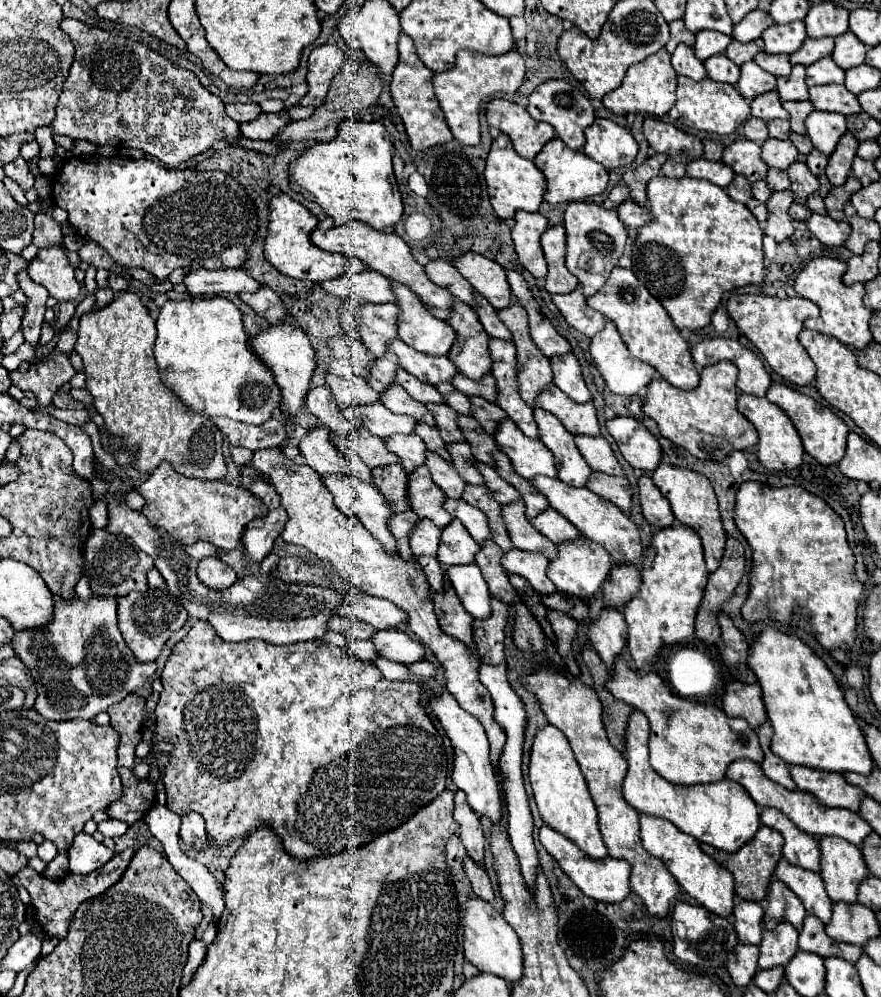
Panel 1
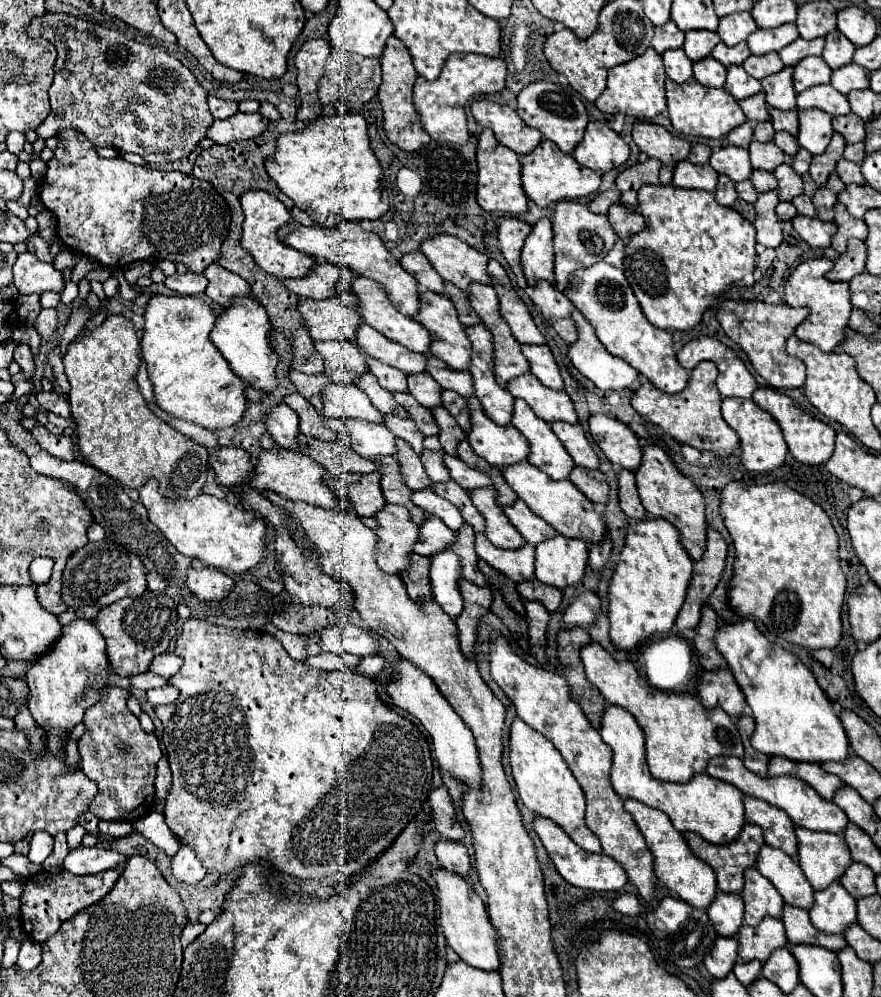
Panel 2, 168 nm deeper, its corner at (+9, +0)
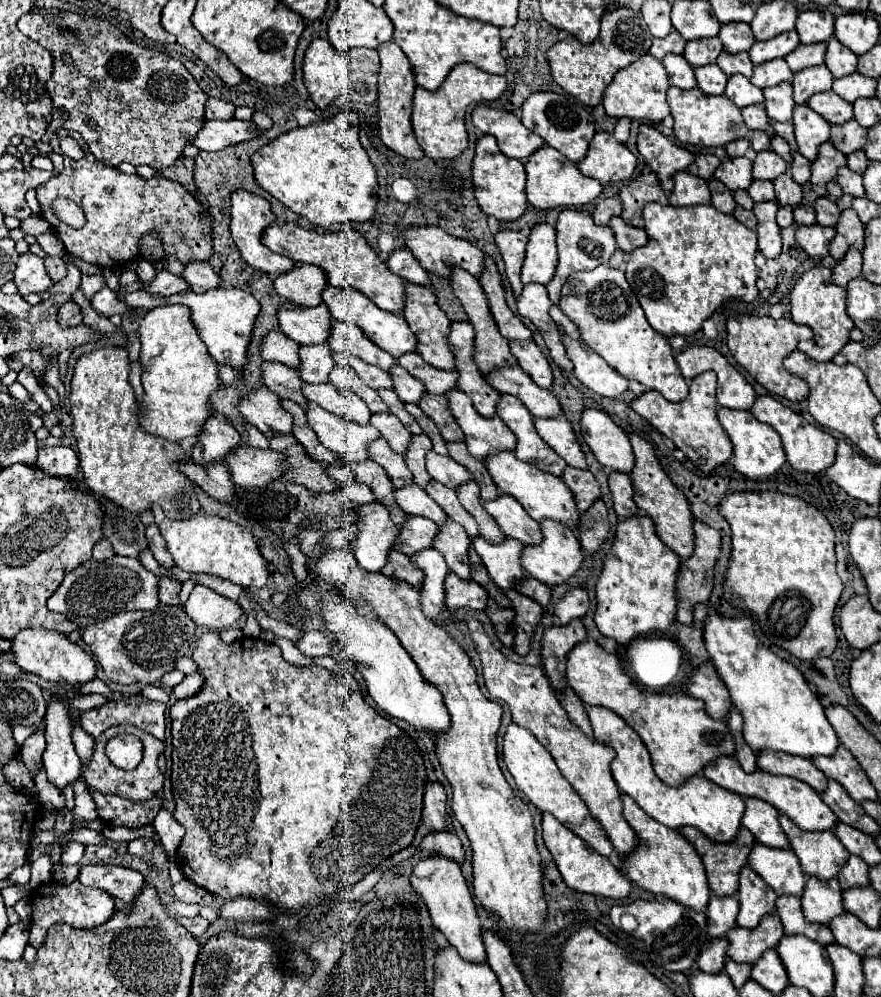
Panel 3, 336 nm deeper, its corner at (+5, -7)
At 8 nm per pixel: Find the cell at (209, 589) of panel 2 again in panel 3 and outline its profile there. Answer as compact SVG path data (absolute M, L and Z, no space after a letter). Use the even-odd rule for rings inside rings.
M200 584L194 586L184 610L194 620L194 624L206 626L216 632L222 628L234 626L242 616L240 604Z

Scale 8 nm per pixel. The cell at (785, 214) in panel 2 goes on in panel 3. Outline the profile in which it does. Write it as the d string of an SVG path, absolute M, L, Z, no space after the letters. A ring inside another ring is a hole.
M780 206L778 208L778 226L780 228L786 228L786 226L790 226L790 224L794 224L794 214L792 214L792 206Z

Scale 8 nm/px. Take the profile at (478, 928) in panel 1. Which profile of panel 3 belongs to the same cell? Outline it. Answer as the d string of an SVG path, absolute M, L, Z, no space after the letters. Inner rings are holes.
M432 856L426 860L420 860L412 872L410 878L414 890L424 898L428 912L432 916L434 926L446 936L446 940L458 950L462 958L468 962L486 962L486 948L482 940L482 922L478 918L478 910L474 904L474 898L466 886L466 880L460 872L460 866L454 860L448 860L444 856Z

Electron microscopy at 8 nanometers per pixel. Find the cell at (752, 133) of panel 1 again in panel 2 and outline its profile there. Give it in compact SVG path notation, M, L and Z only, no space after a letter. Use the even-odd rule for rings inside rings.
M744 123L744 125L740 125L738 129L734 129L734 131L730 131L730 133L726 135L726 141L728 141L730 145L744 147L744 149L750 145L752 139L754 139L754 135L752 135L752 127L750 127L750 123Z

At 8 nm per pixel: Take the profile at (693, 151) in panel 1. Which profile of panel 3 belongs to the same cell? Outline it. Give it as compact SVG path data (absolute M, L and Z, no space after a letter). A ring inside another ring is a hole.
M646 124L640 126L636 146L638 146L638 152L644 156L646 164L652 168L652 172L658 174L662 190L666 194L670 194L672 190L674 174L680 170L686 170L694 162L692 152L670 142L662 132Z

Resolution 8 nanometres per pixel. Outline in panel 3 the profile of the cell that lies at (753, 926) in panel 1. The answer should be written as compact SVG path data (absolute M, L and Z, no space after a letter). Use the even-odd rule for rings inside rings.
M712 896L706 908L708 934L712 938L724 938L728 930L736 926L738 918L738 900L734 896Z

